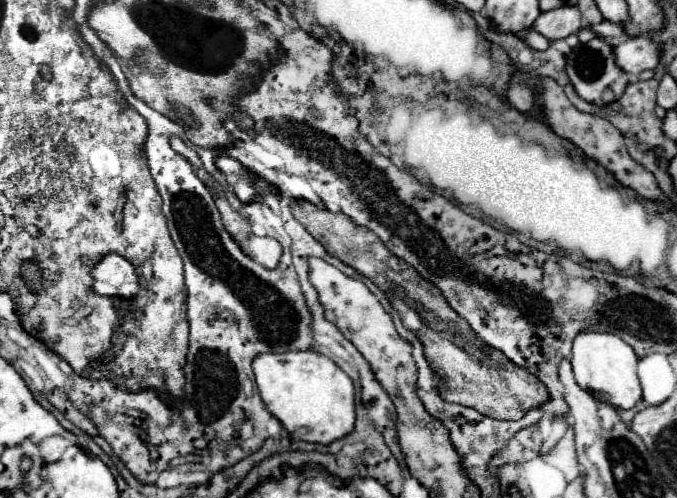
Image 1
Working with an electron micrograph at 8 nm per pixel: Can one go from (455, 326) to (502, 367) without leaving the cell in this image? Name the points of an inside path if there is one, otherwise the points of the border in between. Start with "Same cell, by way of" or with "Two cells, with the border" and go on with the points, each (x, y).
Same cell, by way of (475, 351)

